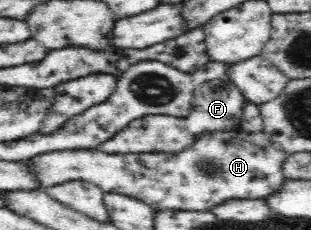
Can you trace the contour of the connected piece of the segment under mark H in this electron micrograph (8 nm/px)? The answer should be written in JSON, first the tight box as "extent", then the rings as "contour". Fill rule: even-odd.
{"extent":[28,128,287,210],"contour":[[[238,128],[204,133],[191,147],[176,154],[155,152],[118,156],[100,150],[60,150],[40,154],[40,158],[32,158],[28,164],[42,190],[68,180],[86,180],[100,186],[104,192],[140,198],[154,210],[210,210],[226,200],[264,199],[280,190],[286,179],[282,173],[286,157],[287,154],[270,141],[268,133],[263,130],[248,133]]]}

